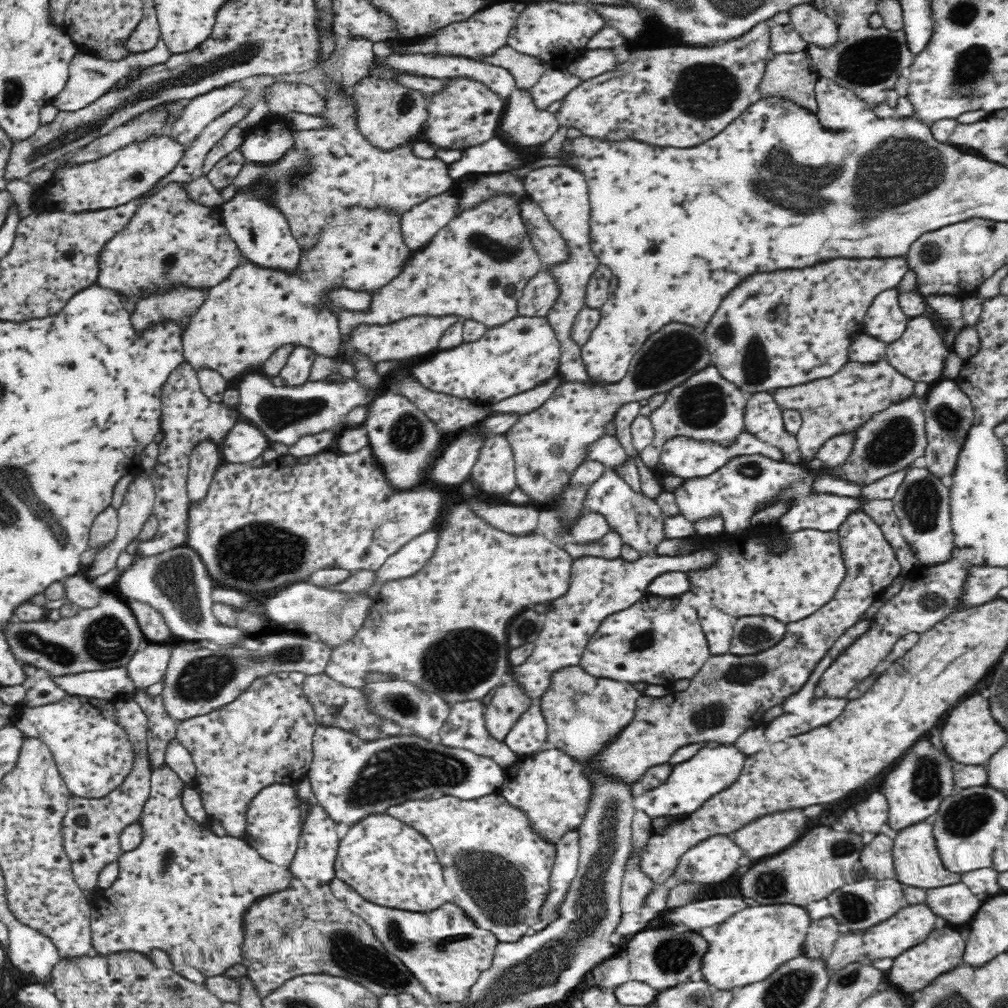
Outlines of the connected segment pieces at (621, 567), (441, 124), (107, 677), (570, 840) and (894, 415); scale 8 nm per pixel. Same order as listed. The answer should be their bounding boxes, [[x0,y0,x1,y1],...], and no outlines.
[[512,552,713,702],[419,76,507,151],[50,668,134,700],[531,829,580,932],[813,393,927,487]]

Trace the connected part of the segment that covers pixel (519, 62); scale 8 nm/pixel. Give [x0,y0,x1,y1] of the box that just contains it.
[479,44,548,90]

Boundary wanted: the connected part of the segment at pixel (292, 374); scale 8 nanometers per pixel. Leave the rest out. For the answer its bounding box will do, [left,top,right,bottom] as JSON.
[278,345,316,386]

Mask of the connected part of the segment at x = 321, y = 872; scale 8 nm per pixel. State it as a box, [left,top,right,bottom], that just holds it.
[243,778,432,1004]

